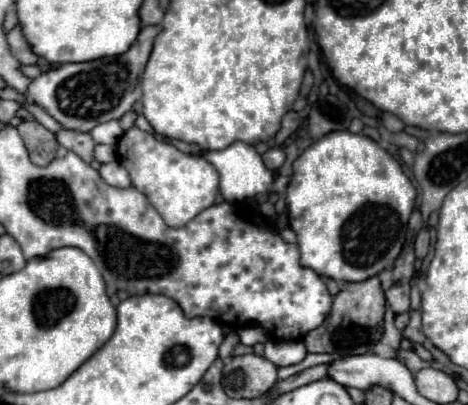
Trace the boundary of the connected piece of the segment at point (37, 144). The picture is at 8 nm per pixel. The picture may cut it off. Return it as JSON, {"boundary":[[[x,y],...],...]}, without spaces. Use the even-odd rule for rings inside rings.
{"boundary":[[[25,120],[17,126],[17,130],[29,150],[33,164],[47,166],[55,158],[55,152],[59,146],[57,138],[53,132],[49,132],[45,126],[41,126],[37,120]]]}

